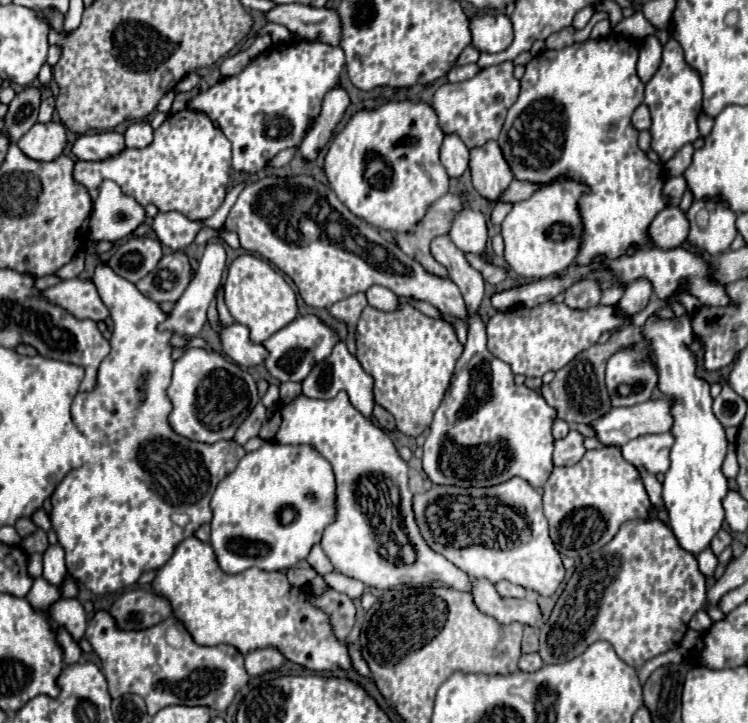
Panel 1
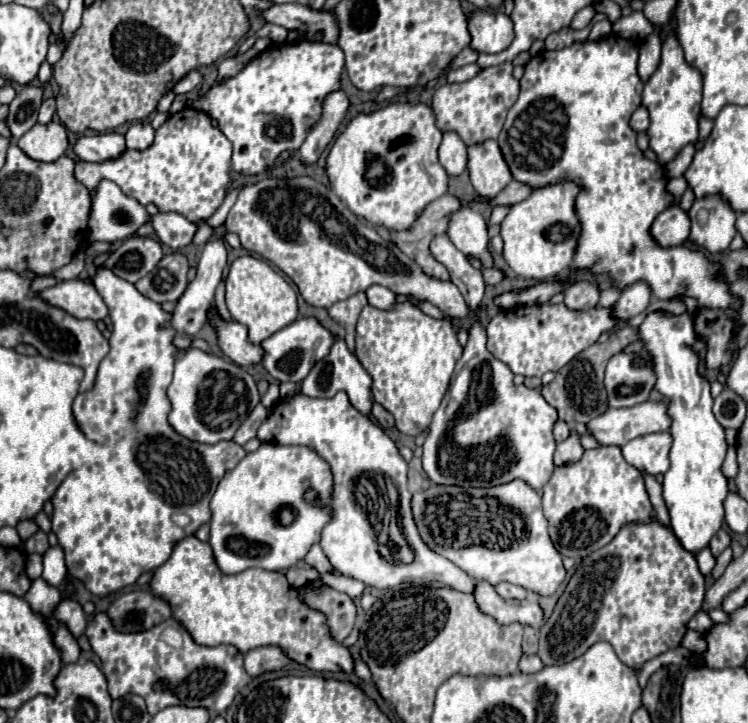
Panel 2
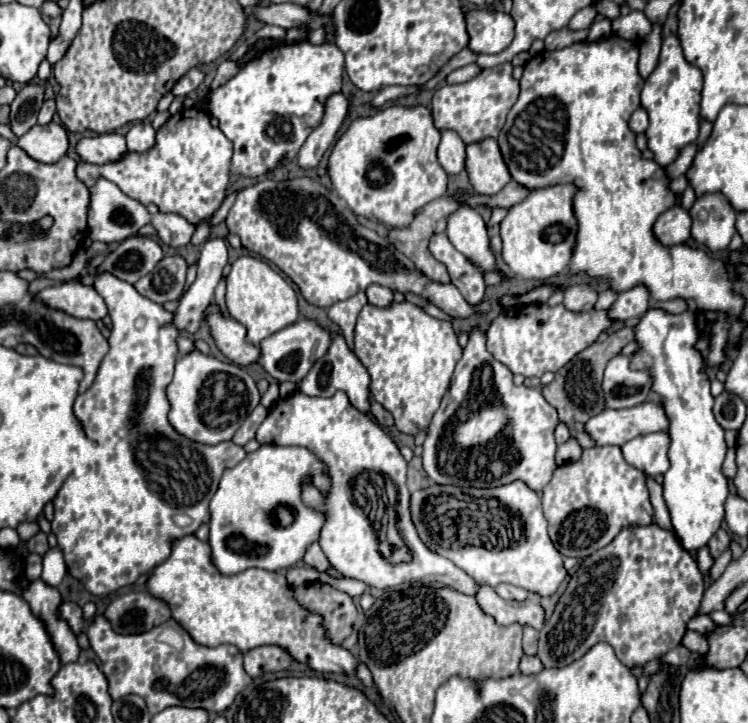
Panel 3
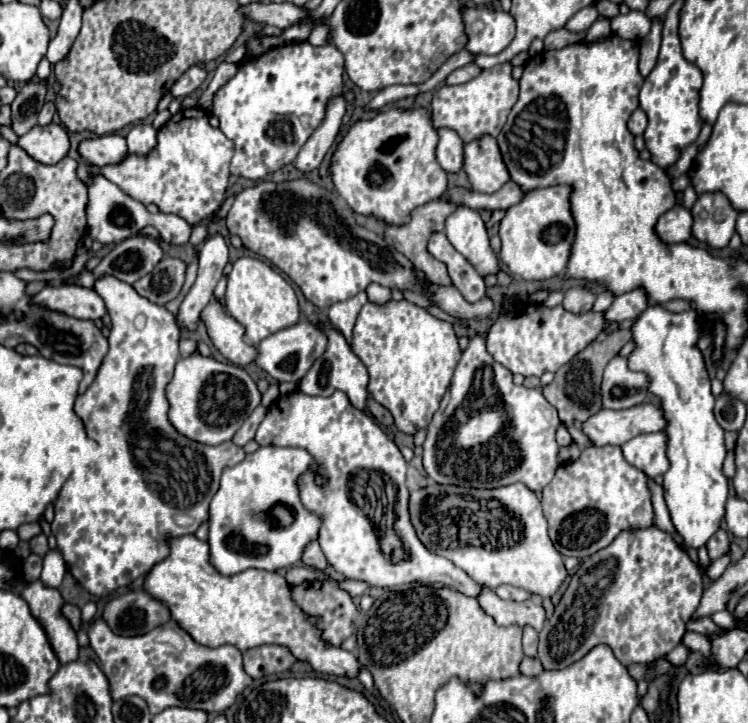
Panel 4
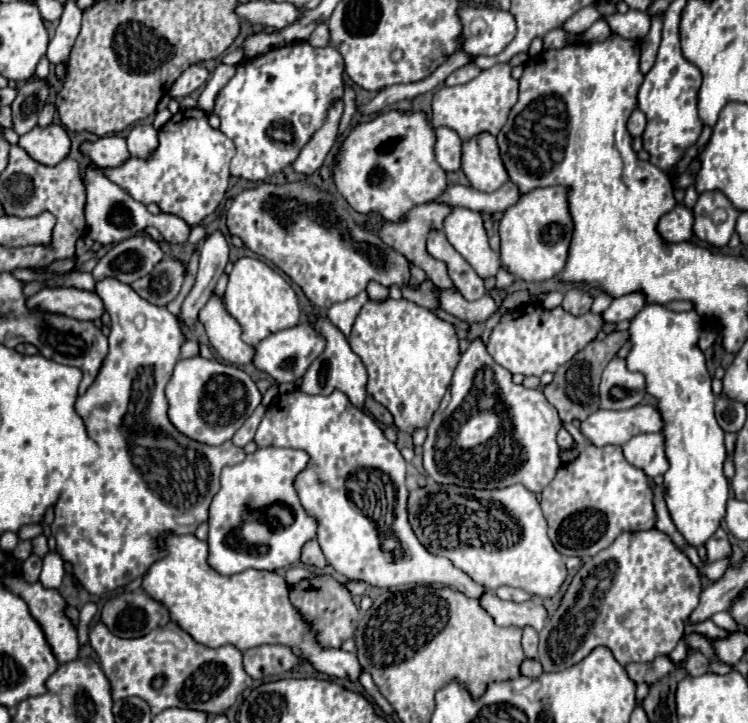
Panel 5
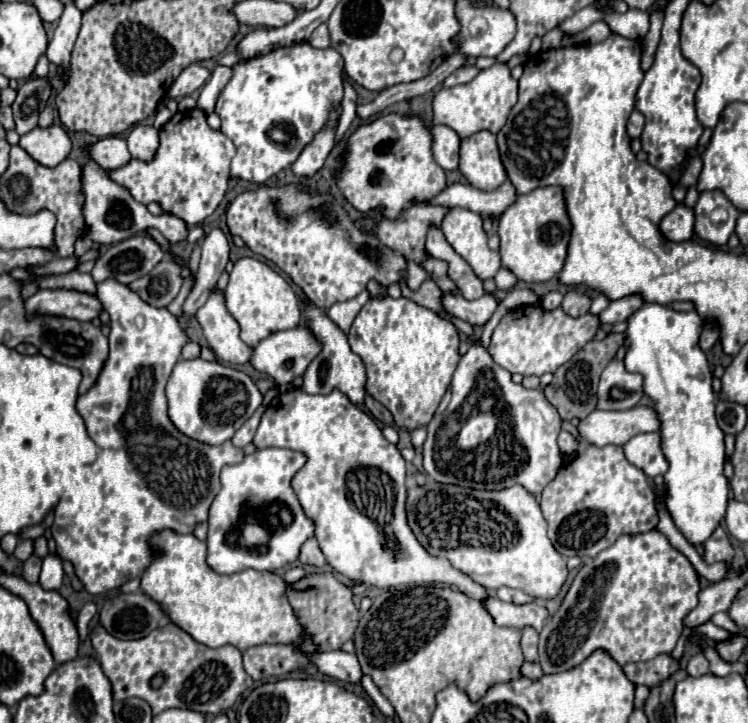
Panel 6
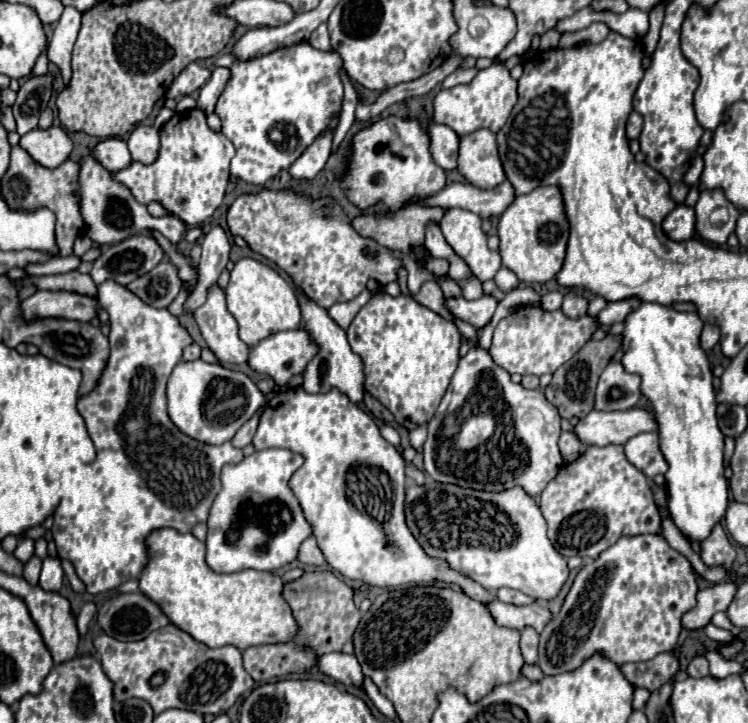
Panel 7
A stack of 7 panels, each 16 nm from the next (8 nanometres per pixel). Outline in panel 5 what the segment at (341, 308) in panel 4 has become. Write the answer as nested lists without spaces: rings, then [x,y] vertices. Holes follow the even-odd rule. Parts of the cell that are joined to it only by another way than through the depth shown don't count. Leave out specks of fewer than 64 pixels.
[[[366,290],[360,292],[358,296],[354,296],[354,298],[346,300],[346,302],[338,302],[332,308],[328,308],[328,318],[348,336],[348,332],[350,332],[350,328],[352,328],[352,324],[354,324],[354,320],[356,320],[364,302],[368,302]]]

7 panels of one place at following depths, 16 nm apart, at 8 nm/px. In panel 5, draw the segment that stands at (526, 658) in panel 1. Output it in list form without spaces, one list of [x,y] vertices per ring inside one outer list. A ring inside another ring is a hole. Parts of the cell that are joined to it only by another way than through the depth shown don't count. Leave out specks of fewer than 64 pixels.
[[[524,660],[520,672],[528,678],[538,678],[542,674],[542,668],[540,668],[540,662],[538,660]]]

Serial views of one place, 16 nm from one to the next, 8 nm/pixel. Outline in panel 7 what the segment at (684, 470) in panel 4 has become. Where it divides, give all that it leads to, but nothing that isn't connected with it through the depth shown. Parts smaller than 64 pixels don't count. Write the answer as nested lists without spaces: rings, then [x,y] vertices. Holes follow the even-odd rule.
[[[642,302],[636,310],[632,310],[626,320],[624,320],[624,330],[622,330],[622,366],[626,372],[630,374],[638,374],[642,378],[640,382],[640,394],[650,402],[650,408],[654,412],[654,418],[658,422],[658,444],[660,444],[660,452],[662,456],[666,458],[668,462],[668,472],[664,474],[666,478],[666,494],[668,494],[668,506],[670,506],[670,514],[672,514],[672,520],[674,524],[678,526],[678,530],[688,536],[690,540],[694,542],[700,542],[704,540],[712,528],[718,524],[718,520],[722,520],[722,516],[726,514],[726,506],[728,506],[728,480],[724,478],[724,436],[720,436],[720,428],[718,428],[718,420],[716,420],[716,392],[714,392],[714,386],[712,386],[712,370],[710,370],[710,362],[708,362],[708,356],[706,352],[700,348],[700,332],[702,332],[702,326],[704,322],[698,318],[698,314],[694,312],[678,312],[674,310],[672,306],[662,306],[662,304],[652,304],[652,302]]]

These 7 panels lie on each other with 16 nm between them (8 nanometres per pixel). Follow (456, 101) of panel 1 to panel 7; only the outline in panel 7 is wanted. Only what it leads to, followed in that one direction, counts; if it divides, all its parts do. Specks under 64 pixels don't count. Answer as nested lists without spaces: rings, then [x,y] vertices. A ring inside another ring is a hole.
[[[494,64],[490,68],[484,68],[476,74],[476,78],[470,84],[454,86],[450,90],[440,90],[434,98],[434,120],[438,124],[450,126],[458,136],[464,136],[464,132],[474,132],[476,128],[488,128],[492,132],[498,132],[514,104],[516,104],[516,80],[510,76],[508,68]]]

